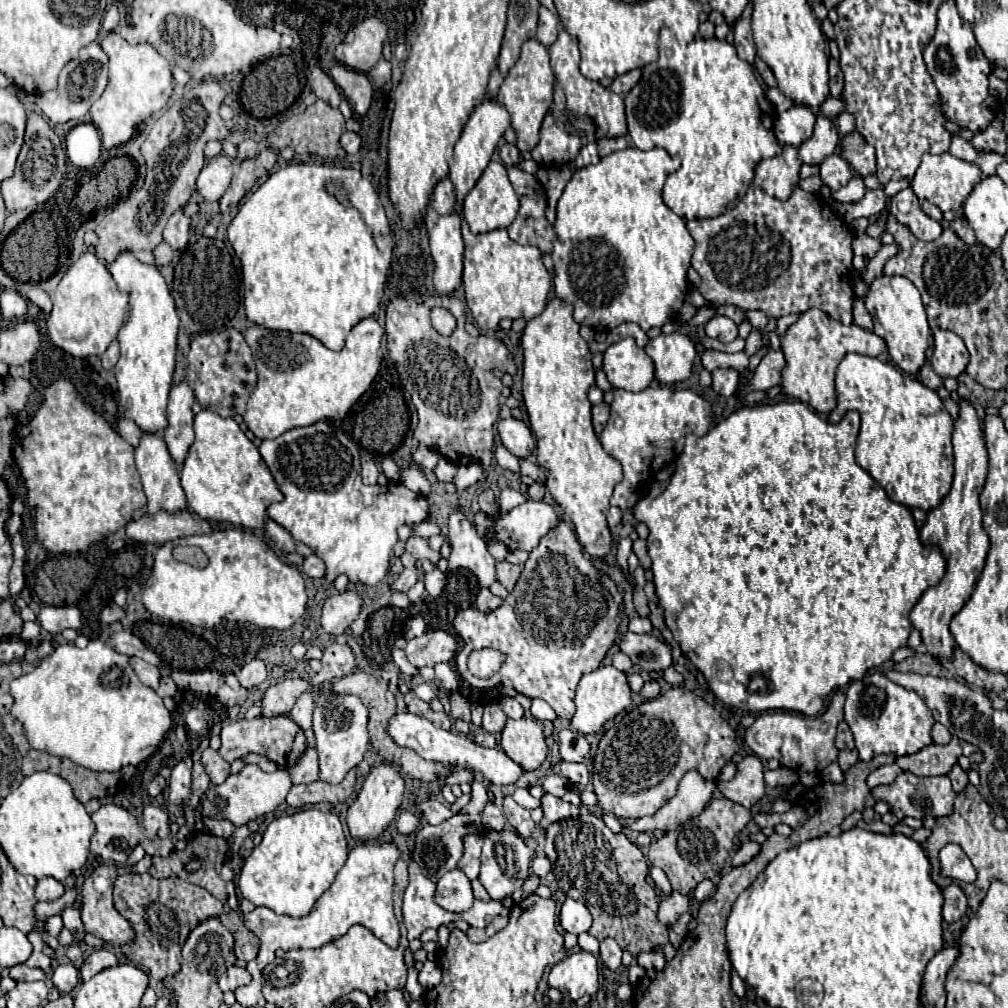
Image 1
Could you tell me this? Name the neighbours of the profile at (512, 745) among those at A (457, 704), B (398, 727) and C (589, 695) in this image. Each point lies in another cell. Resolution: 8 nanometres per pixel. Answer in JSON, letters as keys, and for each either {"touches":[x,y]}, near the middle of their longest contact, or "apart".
{"A":"apart","B":{"touches":[510,758]},"C":"apart"}

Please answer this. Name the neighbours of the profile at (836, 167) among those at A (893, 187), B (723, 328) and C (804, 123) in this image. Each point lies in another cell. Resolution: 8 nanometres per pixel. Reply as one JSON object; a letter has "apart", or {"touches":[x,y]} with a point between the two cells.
{"A":"apart","B":"apart","C":"apart"}

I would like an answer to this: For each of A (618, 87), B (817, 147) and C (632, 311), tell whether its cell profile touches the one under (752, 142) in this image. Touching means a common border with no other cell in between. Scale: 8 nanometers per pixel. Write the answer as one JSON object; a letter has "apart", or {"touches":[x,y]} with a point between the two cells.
{"A":{"touches":[635,83]},"B":"apart","C":{"touches":[672,210]}}

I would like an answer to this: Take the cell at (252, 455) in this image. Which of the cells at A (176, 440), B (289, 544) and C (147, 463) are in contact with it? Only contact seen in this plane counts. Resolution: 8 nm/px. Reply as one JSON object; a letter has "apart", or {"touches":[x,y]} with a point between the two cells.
{"A":{"touches":[191,443]},"B":{"touches":[264,523]},"C":{"touches":[182,488]}}

